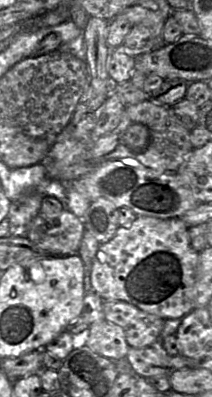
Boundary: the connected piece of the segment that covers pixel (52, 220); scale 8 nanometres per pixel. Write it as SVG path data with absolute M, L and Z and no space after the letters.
M64 208L59 215L38 214L27 231L27 238L50 256L77 254L85 229L81 219Z

